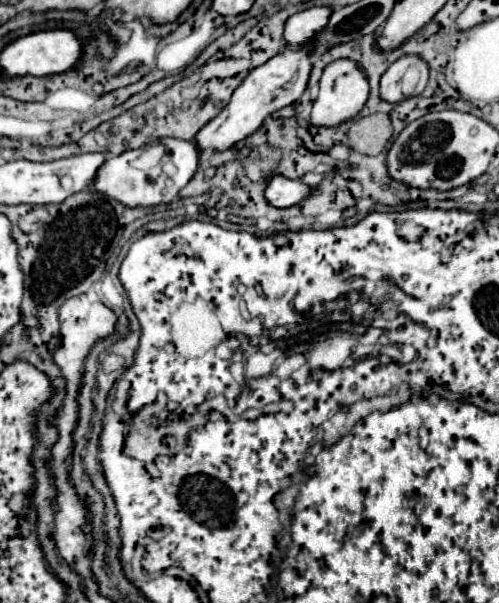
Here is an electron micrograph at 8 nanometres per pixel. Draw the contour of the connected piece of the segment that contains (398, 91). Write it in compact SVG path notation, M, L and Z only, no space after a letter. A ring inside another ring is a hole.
M403 55L403 59L397 59L381 77L381 99L389 101L389 103L399 103L403 99L407 99L409 95L419 95L429 79L429 65L419 57L419 55ZM415 65L419 69L419 81L413 89L413 93L405 93L405 73L407 69Z

